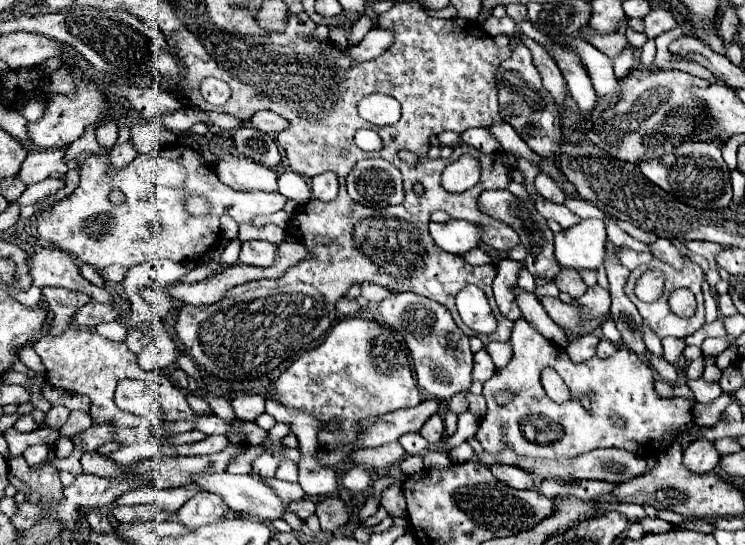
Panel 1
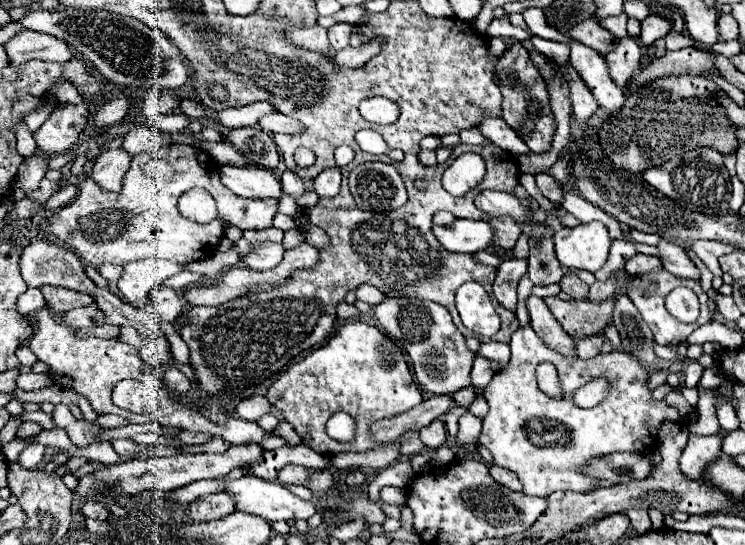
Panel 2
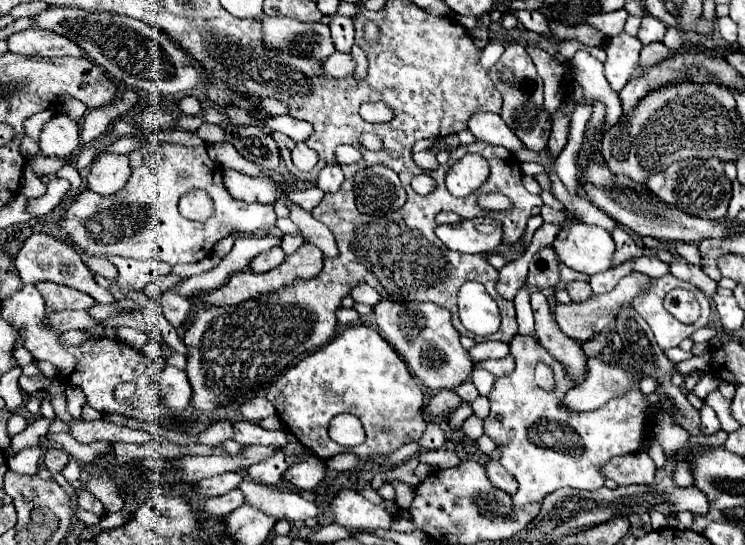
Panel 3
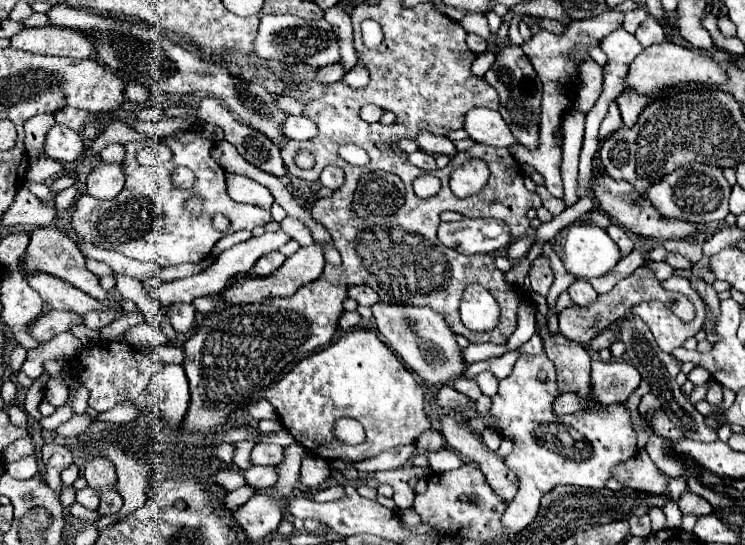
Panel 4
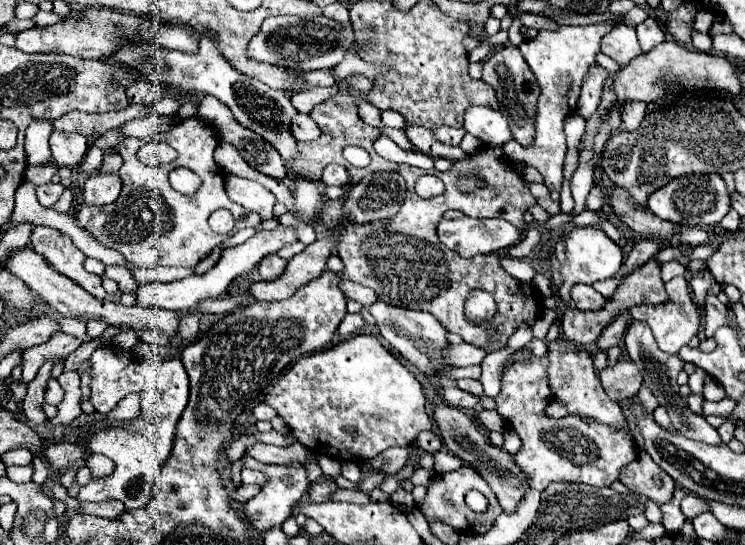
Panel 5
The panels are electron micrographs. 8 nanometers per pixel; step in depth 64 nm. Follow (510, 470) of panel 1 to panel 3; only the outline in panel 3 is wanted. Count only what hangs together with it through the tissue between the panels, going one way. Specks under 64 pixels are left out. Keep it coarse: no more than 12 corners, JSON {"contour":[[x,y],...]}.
{"contour":[[496,460],[486,472],[496,488],[510,496],[518,492],[516,478]]}

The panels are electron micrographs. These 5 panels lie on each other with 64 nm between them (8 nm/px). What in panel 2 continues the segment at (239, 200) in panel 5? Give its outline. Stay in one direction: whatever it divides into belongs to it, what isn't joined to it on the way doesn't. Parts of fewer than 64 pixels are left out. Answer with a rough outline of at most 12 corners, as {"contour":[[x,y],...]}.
{"contour":[[220,166],[238,196],[282,196],[276,176],[260,166]]}

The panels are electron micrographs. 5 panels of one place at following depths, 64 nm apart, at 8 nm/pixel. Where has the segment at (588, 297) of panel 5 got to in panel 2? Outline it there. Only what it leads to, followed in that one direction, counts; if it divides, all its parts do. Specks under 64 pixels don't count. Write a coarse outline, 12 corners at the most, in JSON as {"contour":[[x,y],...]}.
{"contour":[[572,272],[562,276],[560,288],[574,300],[588,296],[584,284]]}

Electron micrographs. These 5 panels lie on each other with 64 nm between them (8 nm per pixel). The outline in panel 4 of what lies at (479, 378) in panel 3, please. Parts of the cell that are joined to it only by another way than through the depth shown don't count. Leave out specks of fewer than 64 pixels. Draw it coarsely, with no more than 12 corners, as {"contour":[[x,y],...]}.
{"contour":[[480,372],[474,380],[482,394],[492,396],[498,378],[492,372]]}

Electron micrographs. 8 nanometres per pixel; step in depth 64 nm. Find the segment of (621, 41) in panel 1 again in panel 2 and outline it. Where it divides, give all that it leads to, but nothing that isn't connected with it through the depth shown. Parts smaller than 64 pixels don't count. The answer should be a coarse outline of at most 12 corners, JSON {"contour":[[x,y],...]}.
{"contour":[[594,18],[568,32],[574,40],[608,54],[618,46]]}

